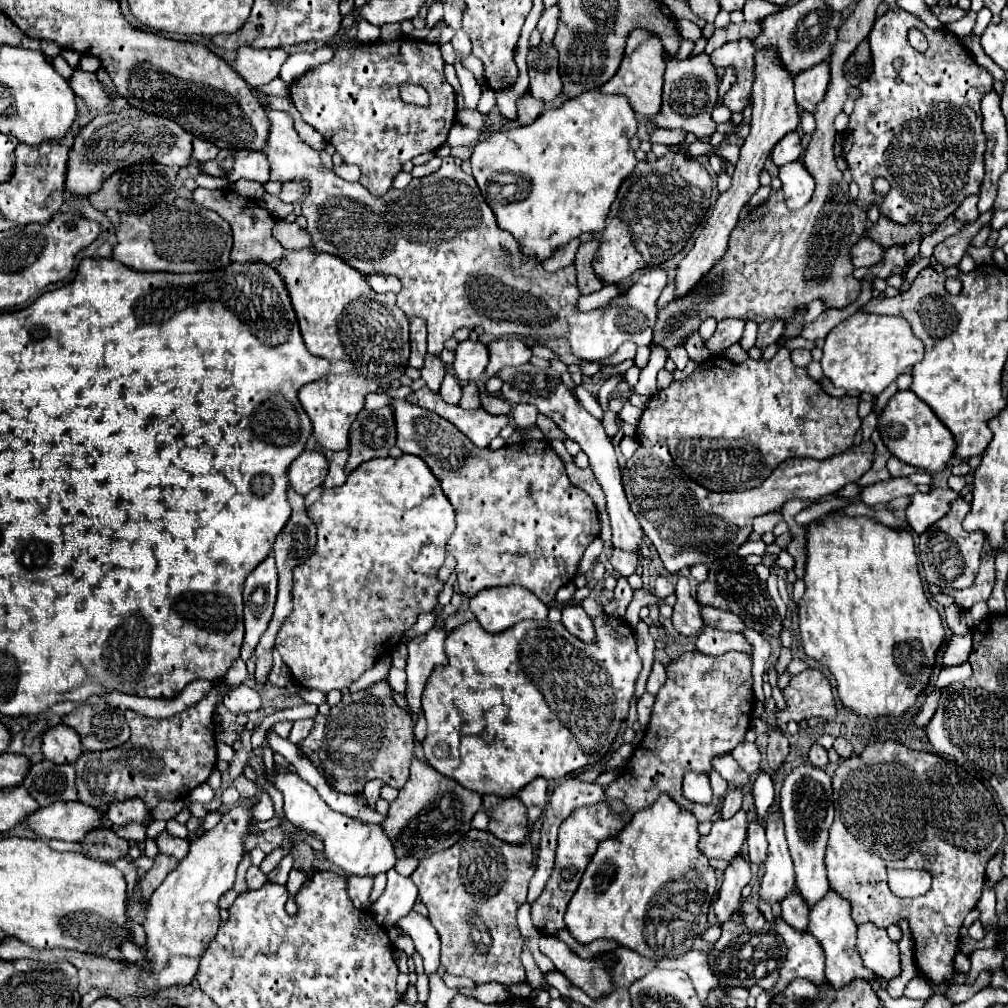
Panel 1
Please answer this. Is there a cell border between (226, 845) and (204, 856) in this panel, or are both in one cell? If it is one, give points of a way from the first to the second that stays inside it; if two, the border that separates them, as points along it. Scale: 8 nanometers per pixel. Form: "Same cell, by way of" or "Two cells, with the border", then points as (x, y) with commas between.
Same cell, by way of (216, 853)

